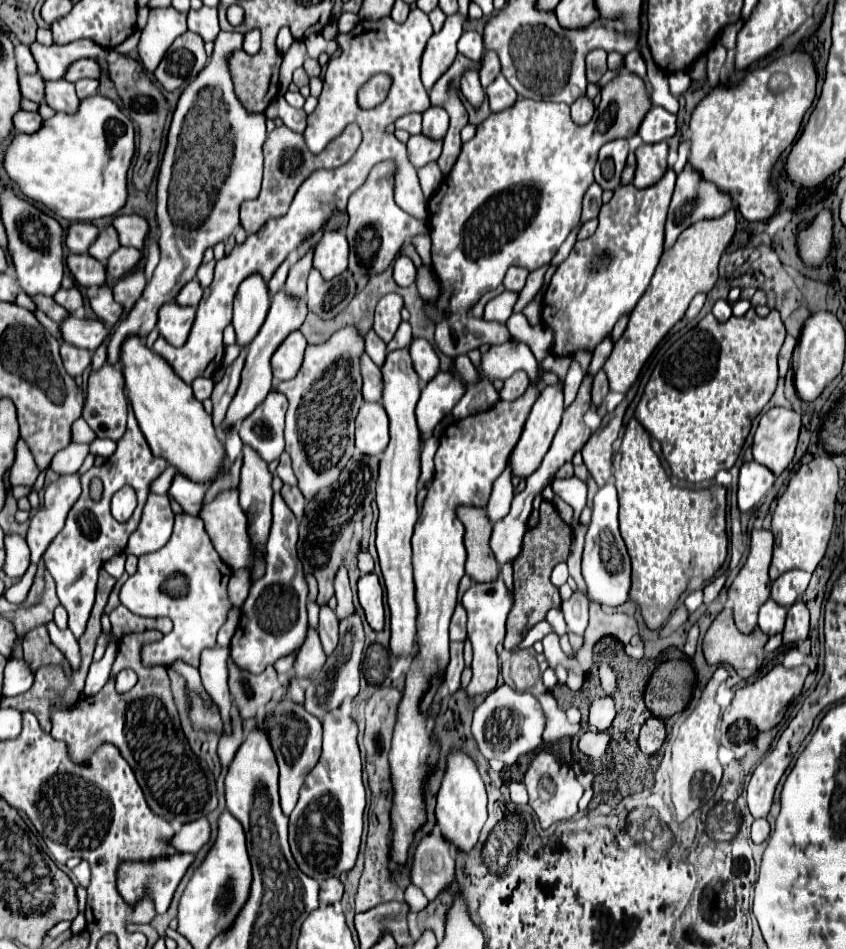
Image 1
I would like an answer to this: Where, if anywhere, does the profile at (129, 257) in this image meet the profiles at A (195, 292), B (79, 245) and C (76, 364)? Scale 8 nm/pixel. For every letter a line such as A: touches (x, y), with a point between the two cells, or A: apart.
A: apart
B: apart
C: apart

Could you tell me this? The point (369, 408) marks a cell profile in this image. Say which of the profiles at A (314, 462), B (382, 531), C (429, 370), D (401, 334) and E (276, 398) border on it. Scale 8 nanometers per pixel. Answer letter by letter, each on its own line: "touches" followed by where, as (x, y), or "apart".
A: touches (358, 409)
B: touches (388, 427)
C: apart
D: apart
E: apart

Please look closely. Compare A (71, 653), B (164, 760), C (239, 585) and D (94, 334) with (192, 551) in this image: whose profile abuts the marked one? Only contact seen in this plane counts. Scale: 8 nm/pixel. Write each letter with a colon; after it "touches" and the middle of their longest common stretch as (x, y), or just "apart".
A: apart
B: touches (143, 660)
C: touches (226, 590)
D: apart

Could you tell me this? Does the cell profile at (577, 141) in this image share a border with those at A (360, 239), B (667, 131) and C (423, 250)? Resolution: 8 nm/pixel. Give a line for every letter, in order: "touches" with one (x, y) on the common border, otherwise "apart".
A: touches (428, 225)
B: touches (643, 118)
C: touches (431, 248)

